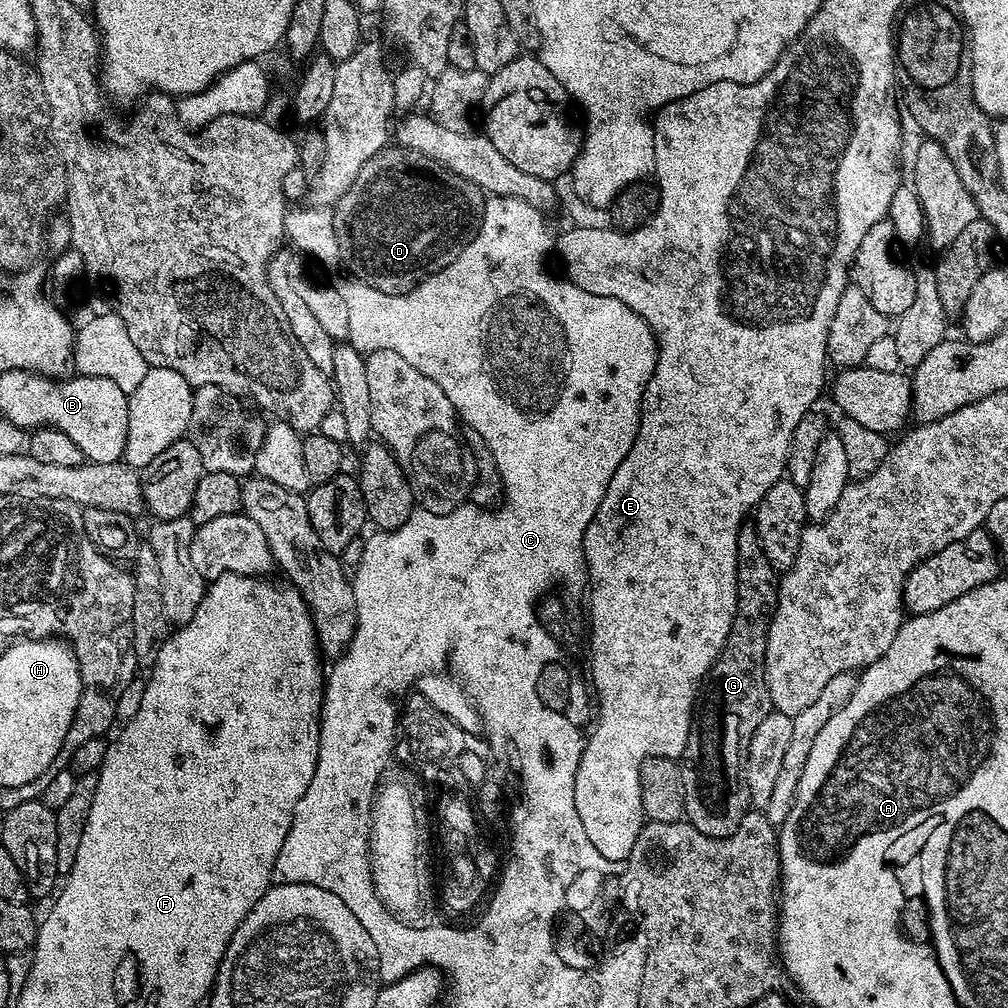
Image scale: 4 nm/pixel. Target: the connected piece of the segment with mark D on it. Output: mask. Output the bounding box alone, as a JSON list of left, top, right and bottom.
[334,146,486,296]

